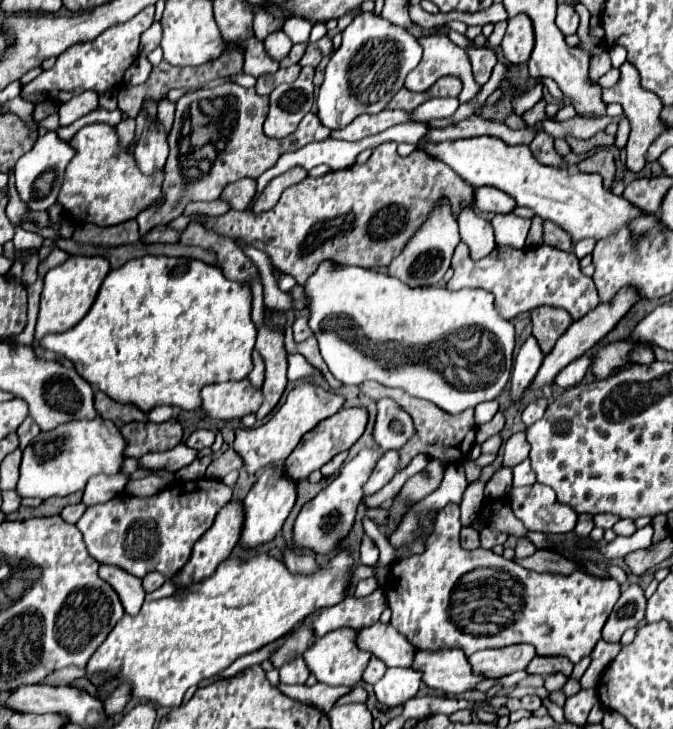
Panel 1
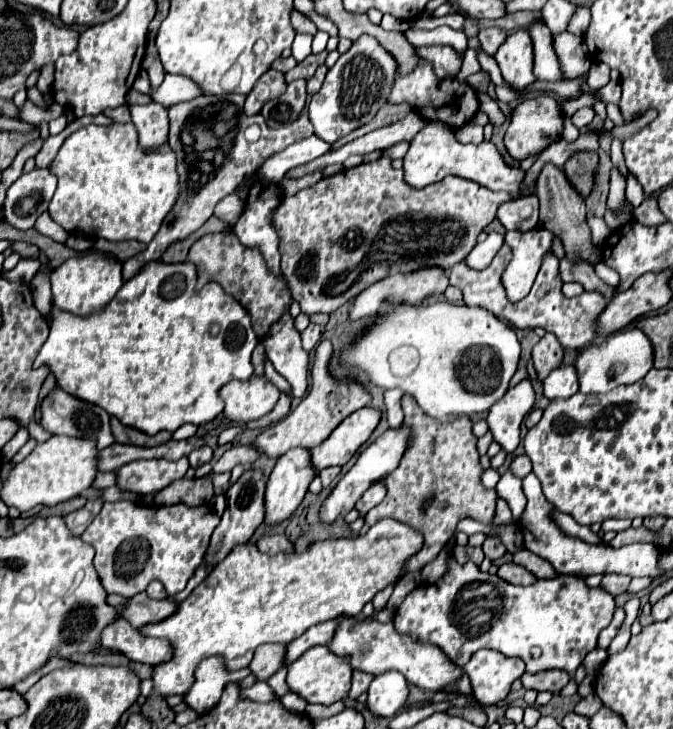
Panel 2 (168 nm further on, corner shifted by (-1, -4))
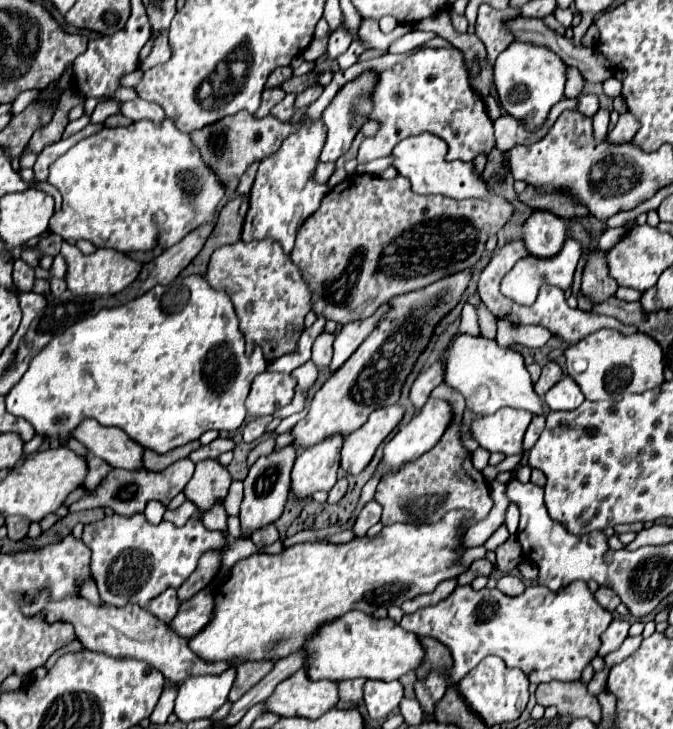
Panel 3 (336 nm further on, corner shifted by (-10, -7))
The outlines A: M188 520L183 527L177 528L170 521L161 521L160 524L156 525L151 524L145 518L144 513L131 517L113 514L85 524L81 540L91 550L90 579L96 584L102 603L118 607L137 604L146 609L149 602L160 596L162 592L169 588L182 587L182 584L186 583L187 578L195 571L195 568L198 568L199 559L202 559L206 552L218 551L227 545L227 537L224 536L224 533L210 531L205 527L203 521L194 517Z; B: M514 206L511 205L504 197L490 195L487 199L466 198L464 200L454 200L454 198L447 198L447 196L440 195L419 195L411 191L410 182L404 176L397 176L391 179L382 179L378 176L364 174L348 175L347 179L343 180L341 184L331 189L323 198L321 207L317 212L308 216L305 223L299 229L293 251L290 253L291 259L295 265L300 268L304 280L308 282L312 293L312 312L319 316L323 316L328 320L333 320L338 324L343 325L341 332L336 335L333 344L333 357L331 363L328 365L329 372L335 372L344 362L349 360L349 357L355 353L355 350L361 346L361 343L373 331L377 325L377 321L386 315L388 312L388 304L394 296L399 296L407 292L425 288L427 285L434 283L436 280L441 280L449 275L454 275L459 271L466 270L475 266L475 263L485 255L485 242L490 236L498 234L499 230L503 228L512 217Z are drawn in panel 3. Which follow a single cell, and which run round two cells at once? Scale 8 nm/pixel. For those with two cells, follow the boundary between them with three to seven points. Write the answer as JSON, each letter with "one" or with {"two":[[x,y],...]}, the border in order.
{"A":"one","B":{"two":[[385,304],[383,303],[369,317],[349,321],[343,325]]}}

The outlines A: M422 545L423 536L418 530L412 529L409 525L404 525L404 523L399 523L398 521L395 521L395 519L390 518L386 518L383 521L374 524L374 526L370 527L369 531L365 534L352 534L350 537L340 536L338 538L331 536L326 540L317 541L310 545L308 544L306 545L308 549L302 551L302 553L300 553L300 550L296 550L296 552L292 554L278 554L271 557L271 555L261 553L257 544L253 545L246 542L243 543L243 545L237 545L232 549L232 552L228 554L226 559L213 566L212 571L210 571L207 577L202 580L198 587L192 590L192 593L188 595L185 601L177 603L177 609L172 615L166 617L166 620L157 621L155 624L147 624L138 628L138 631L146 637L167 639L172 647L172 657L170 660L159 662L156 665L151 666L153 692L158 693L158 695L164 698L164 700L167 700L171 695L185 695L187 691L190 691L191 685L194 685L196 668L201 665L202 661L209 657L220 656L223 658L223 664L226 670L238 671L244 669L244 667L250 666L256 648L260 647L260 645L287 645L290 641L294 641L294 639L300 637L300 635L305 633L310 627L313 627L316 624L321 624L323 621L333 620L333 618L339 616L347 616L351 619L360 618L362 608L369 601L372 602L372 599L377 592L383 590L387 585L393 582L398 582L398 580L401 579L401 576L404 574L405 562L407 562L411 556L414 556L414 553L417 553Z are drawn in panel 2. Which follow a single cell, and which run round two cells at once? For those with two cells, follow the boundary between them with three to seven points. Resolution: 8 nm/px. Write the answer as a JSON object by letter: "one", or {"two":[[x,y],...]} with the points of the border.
{"A":"one"}

